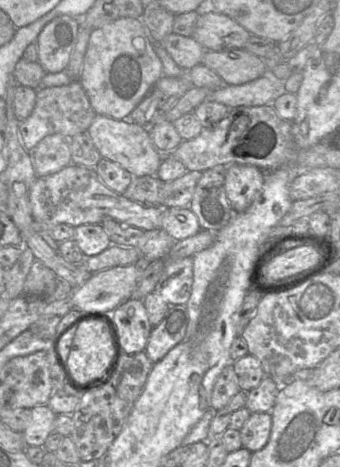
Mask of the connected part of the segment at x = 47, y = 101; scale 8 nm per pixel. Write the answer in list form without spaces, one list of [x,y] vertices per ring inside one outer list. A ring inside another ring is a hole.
[[[72,80],[63,86],[38,89],[32,113],[19,122],[21,141],[24,147],[31,152],[48,135],[62,134],[71,139],[79,133],[87,132],[96,115],[79,80]]]

